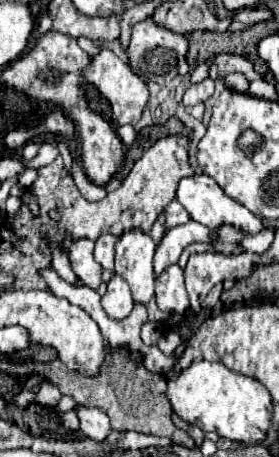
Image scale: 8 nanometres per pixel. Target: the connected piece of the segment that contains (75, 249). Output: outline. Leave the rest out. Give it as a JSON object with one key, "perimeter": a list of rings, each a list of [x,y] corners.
{"perimeter":[[[65,235],[63,249],[71,261],[75,275],[87,283],[87,287],[97,289],[101,285],[101,265],[93,259],[93,241],[91,239],[73,239]]]}

